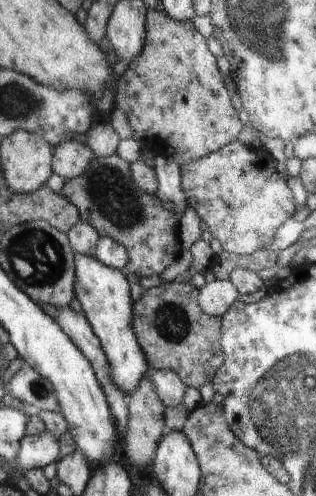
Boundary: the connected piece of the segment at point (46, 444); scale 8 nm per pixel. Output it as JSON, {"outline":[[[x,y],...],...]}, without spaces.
{"outline":[[[47,431],[39,436],[25,435],[20,440],[16,463],[22,473],[36,469],[43,469],[55,463],[59,456],[58,439],[54,439]]]}

